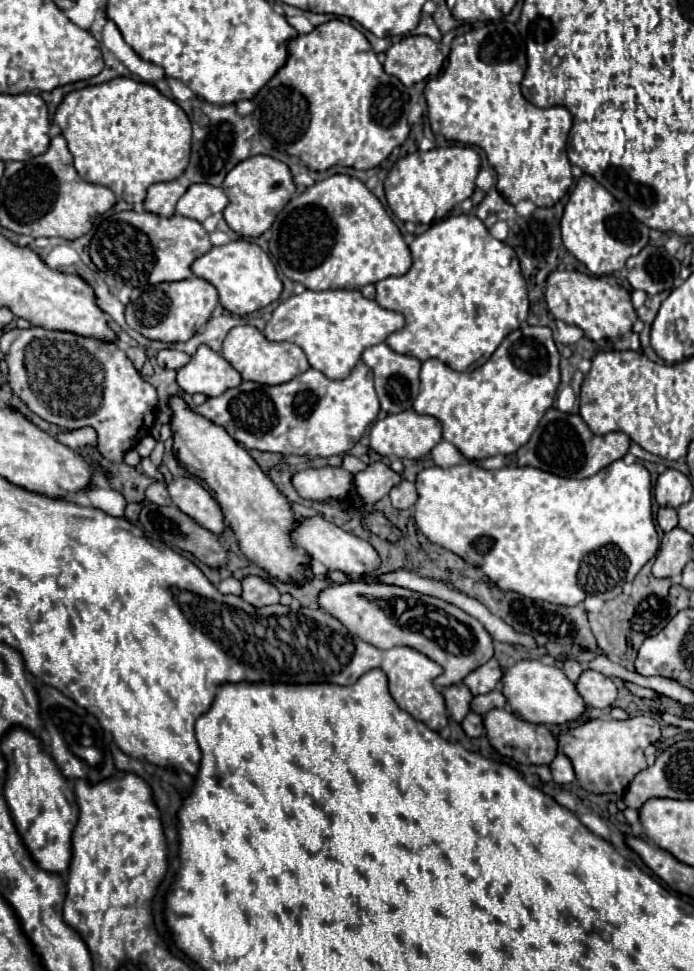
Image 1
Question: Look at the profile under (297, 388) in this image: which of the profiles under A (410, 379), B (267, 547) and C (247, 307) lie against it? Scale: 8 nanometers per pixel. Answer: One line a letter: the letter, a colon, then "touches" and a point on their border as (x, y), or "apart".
A: touches (373, 382)
B: touches (222, 427)
C: apart

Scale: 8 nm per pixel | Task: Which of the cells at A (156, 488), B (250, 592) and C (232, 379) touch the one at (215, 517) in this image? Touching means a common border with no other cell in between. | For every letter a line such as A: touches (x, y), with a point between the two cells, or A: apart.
A: touches (168, 493)
B: apart
C: apart

